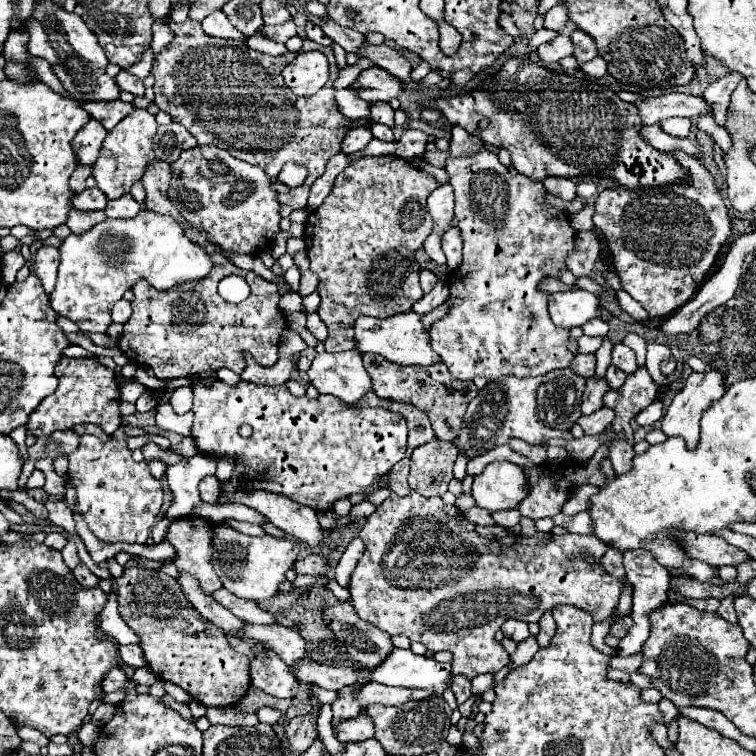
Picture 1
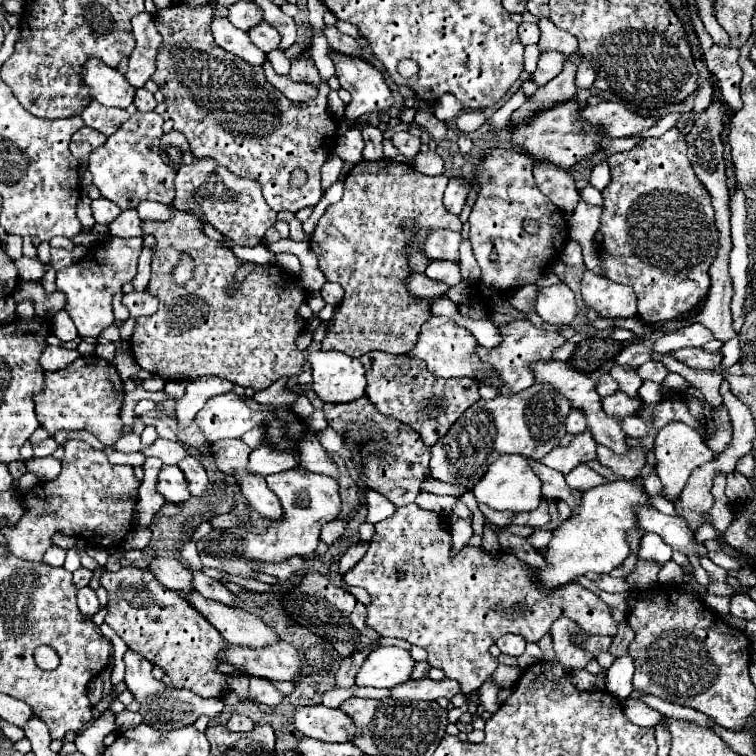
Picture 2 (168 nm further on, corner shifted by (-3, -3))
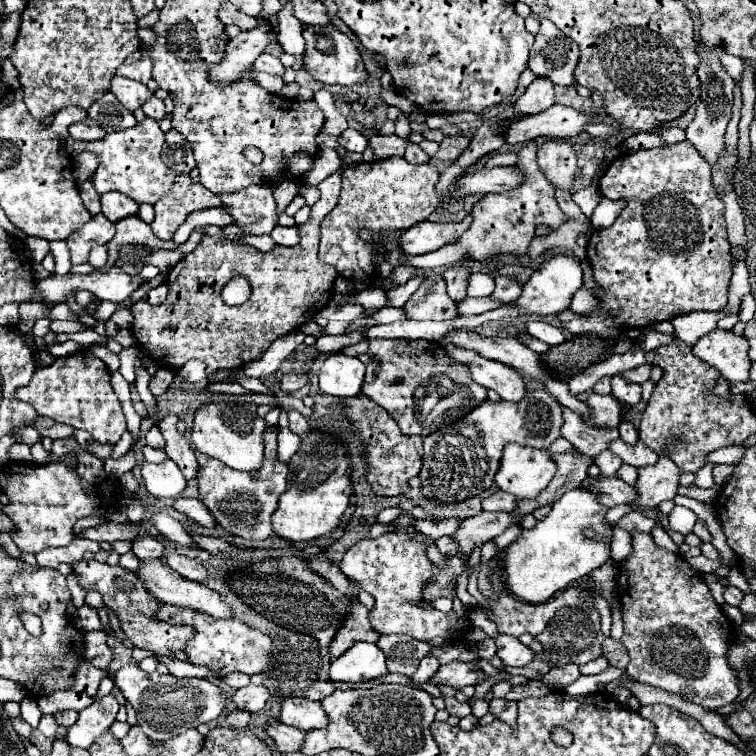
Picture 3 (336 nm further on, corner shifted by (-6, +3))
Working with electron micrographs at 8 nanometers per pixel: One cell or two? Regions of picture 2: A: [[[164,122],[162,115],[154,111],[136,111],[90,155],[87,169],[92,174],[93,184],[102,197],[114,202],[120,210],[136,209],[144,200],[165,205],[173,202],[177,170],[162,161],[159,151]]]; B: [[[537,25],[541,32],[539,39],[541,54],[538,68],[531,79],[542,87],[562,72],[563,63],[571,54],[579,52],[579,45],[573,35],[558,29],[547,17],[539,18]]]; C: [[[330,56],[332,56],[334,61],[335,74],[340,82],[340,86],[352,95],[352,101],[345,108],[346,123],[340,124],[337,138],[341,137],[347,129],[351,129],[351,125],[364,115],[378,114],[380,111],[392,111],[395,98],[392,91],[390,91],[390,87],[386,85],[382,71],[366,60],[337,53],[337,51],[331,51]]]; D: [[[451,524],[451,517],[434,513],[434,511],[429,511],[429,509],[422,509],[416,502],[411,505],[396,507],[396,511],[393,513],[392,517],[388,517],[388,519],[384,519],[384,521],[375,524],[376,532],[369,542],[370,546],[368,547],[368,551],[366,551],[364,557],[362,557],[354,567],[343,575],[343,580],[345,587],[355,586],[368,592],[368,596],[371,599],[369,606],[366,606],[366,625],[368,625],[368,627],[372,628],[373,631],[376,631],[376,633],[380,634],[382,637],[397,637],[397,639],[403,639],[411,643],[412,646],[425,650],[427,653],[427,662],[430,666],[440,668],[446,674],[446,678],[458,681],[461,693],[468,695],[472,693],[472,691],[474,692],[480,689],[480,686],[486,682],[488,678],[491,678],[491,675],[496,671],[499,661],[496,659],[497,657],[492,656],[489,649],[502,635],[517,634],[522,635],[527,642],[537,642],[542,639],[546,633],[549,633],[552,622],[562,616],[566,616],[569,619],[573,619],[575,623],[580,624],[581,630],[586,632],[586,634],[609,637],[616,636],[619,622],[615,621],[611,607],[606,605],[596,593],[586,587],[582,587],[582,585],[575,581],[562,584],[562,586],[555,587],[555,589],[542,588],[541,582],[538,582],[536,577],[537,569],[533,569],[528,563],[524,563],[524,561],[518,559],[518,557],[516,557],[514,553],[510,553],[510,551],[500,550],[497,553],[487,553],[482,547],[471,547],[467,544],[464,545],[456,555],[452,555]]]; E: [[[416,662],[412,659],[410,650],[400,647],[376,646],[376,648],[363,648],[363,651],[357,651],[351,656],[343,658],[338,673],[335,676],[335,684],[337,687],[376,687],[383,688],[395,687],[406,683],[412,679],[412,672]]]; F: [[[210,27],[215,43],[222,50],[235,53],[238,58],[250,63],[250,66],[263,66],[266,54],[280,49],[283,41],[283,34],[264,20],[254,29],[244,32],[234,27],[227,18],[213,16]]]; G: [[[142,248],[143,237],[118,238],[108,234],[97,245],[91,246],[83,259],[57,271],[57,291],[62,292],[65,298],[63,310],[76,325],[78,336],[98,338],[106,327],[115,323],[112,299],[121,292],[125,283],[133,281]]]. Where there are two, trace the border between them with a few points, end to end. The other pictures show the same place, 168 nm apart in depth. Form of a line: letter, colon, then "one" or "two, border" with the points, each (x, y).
A: one
B: two, border (541, 52), (553, 49), (566, 58)
C: one
D: one
E: two, border (372, 649), (357, 670), (354, 679), (357, 684)
F: two, border (247, 31), (249, 40), (267, 53)
G: one

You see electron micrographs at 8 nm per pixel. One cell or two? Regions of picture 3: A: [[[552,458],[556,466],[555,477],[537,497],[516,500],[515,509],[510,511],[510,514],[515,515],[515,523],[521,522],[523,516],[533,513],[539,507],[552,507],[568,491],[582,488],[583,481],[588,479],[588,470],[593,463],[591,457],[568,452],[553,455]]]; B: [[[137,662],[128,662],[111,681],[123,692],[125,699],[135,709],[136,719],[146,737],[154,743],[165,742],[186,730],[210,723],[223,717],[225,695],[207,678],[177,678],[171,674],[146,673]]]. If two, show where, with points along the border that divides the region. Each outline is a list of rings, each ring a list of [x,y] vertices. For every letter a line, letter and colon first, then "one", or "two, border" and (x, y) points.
A: one
B: one

